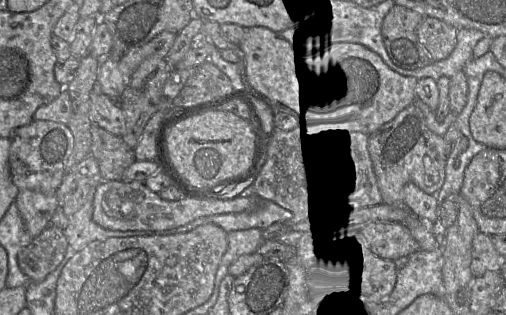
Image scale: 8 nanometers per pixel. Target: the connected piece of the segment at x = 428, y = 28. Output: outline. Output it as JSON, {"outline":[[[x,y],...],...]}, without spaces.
{"outline":[[[424,17],[416,29],[421,52],[429,62],[447,58],[456,45],[457,28],[434,17]]]}

